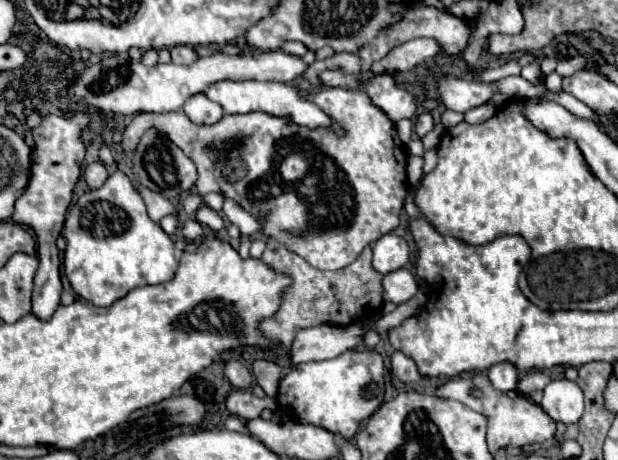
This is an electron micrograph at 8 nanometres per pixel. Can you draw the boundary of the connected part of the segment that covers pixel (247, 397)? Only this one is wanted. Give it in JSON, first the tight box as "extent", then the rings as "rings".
{"extent":[227,390,275,420],"rings":[[[233,390],[227,396],[227,410],[239,418],[251,420],[251,418],[259,418],[259,414],[265,408],[273,408],[275,410],[275,400],[273,398],[257,398],[251,390]]]}

